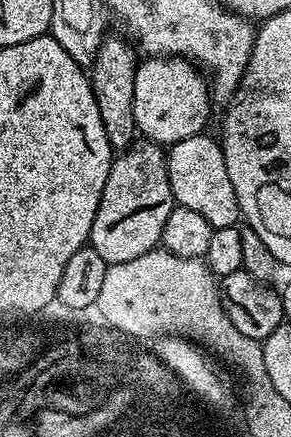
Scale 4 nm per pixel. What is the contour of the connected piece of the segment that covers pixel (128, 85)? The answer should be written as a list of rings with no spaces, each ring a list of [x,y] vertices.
[[[105,38],[100,45],[100,51],[96,54],[96,62],[90,68],[90,78],[92,80],[92,92],[98,101],[98,113],[102,117],[102,129],[106,129],[106,141],[110,141],[113,152],[119,153],[137,142],[138,132],[134,121],[134,79],[138,66],[138,51],[127,38],[112,39]]]

